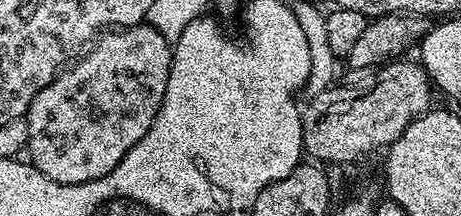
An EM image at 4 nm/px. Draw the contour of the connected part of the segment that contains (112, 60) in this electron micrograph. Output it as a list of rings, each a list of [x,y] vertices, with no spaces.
[[[149,24],[113,29],[88,52],[34,96],[26,115],[27,157],[58,184],[86,184],[114,169],[154,124],[172,71],[169,39]]]

